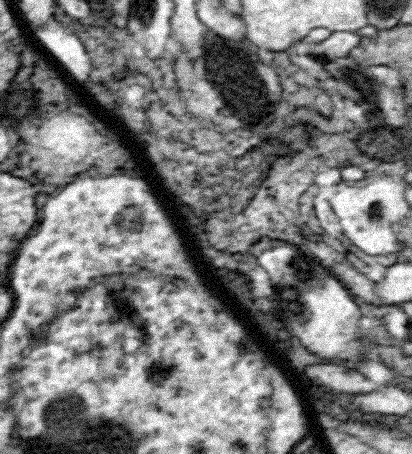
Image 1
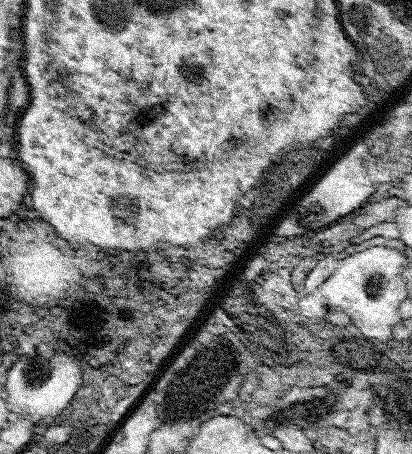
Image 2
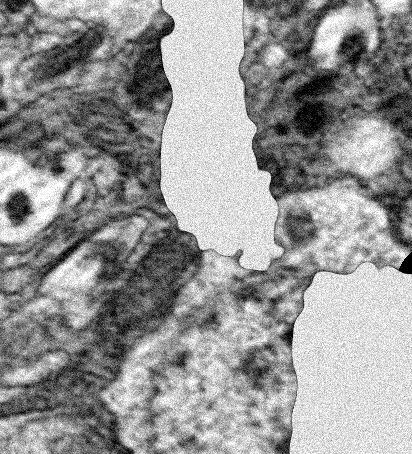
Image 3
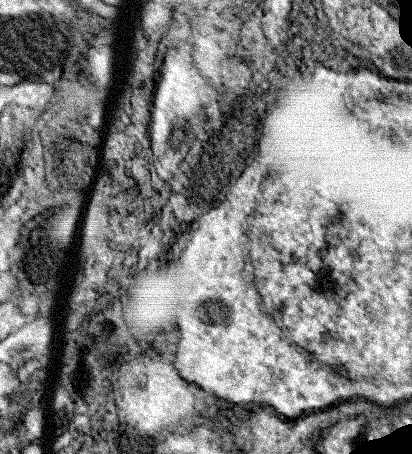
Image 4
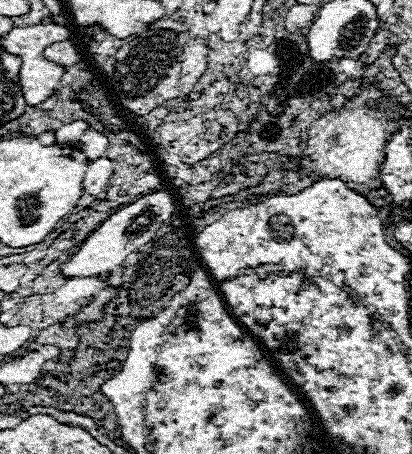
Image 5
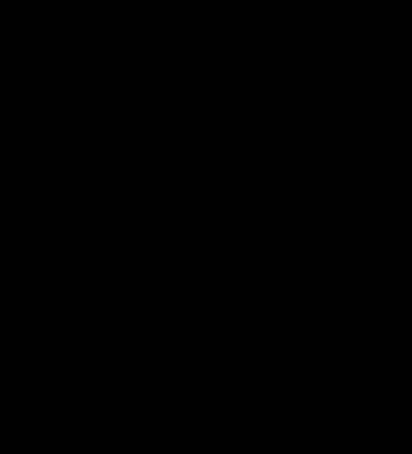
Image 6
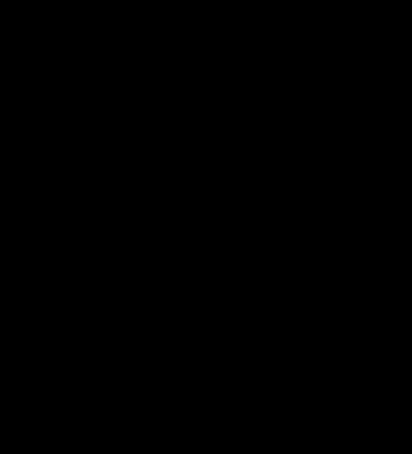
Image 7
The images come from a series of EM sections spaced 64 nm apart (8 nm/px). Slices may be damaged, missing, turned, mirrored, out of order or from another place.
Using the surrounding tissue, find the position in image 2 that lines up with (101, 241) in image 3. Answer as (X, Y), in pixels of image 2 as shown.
(296, 225)

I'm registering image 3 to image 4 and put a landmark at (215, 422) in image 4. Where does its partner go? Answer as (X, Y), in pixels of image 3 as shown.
(401, 186)

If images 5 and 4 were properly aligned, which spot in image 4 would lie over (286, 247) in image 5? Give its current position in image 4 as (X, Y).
(232, 309)

